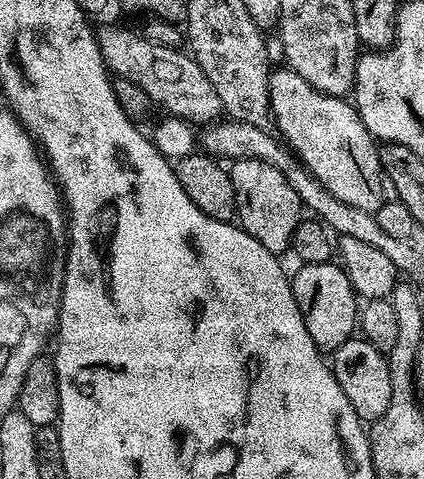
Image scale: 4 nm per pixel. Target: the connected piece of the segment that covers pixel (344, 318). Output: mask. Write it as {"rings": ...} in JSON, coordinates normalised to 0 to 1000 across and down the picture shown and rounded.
{"rings":[[[795,547],[712,549],[705,559],[703,568],[691,568],[684,601],[698,620],[698,637],[708,637],[708,662],[717,662],[726,704],[736,704],[752,733],[783,737],[837,697],[849,626]]]}

